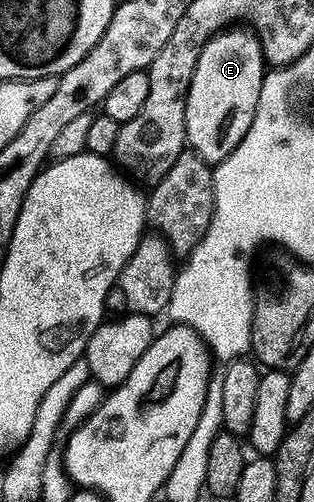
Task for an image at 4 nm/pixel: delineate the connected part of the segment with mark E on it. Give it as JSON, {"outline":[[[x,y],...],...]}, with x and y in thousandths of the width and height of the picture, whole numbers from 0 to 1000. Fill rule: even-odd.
{"outline":[[[726,56],[682,68],[640,96],[589,207],[596,291],[666,327],[694,327],[768,287],[831,191],[844,118],[825,76],[787,56]]]}

